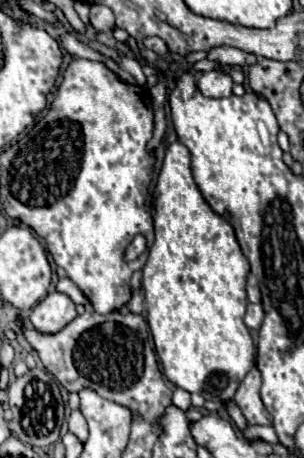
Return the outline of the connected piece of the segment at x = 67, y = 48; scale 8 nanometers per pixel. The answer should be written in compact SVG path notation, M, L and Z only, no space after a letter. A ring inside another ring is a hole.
M65 32L60 36L60 45L65 52L72 55L73 57L86 58L90 60L96 60L104 63L112 72L116 73L120 79L127 83L136 85L136 80L129 73L124 71L120 65L110 57L107 57L100 52L93 50L87 45L80 42L73 33Z

